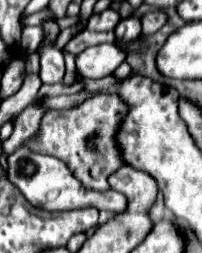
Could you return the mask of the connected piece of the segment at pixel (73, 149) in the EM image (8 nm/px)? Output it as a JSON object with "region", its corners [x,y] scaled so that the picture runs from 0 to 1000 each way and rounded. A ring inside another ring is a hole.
{"region":[[[485,375],[416,399],[376,431],[257,439],[208,462],[188,534],[139,549],[119,573],[178,605],[257,613],[317,636],[366,692],[436,739],[475,755],[535,747],[535,692],[604,660],[594,605],[574,597],[574,502],[624,455],[624,423],[584,375]]]}

